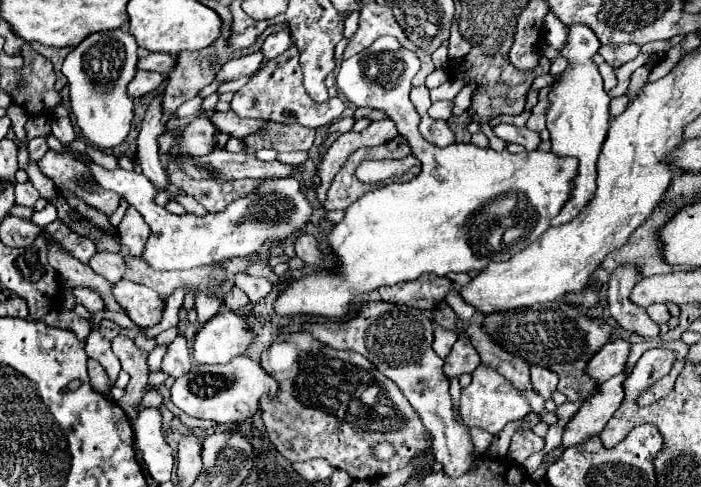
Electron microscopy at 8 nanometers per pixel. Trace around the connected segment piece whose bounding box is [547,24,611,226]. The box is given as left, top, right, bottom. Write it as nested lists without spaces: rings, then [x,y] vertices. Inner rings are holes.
[[[573,24],[569,26],[569,42],[561,50],[561,54],[569,60],[567,70],[563,76],[553,84],[553,92],[549,94],[551,106],[547,110],[547,130],[551,134],[551,150],[557,156],[573,156],[579,160],[577,176],[573,180],[575,188],[571,192],[571,198],[567,204],[563,204],[561,212],[551,220],[551,226],[567,224],[571,222],[581,208],[593,198],[595,194],[595,178],[597,178],[597,156],[601,152],[601,146],[605,142],[611,114],[609,114],[609,96],[603,90],[603,78],[593,64],[591,56],[597,54],[601,42],[597,36],[583,24]]]

